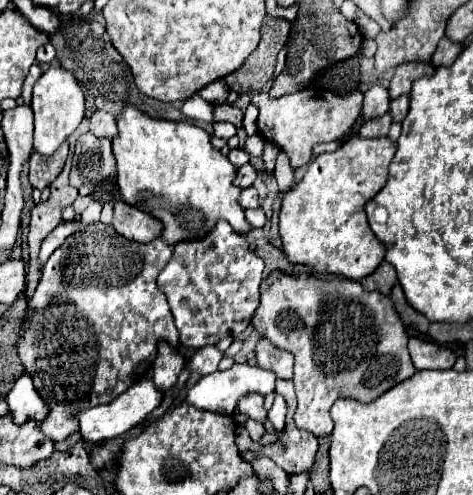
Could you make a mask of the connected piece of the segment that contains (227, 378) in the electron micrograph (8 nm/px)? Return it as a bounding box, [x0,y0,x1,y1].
[185,364,275,414]

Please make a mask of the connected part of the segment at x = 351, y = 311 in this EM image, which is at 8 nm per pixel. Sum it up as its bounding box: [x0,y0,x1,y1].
[251,272,415,436]

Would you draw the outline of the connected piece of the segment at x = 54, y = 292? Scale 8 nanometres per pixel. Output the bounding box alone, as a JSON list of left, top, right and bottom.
[17,222,179,442]

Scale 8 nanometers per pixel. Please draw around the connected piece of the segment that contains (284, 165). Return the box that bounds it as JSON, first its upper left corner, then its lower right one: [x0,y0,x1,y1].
[275,152,295,192]

